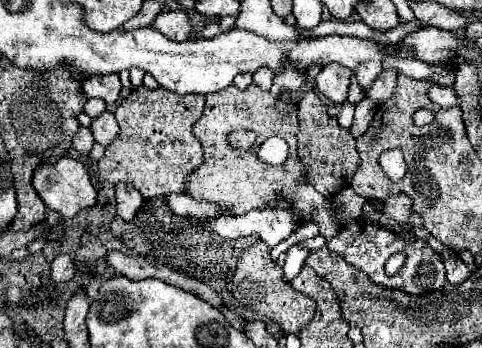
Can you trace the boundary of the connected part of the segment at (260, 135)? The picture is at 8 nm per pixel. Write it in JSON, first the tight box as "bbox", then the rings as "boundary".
{"bbox":[185,85,341,241],"boundary":[[[231,85],[219,93],[207,95],[203,115],[195,121],[193,133],[203,145],[203,163],[185,181],[189,197],[227,205],[231,215],[245,215],[251,209],[275,209],[281,205],[299,219],[297,225],[315,221],[327,241],[340,231],[341,225],[333,221],[331,201],[307,183],[307,169],[303,169],[297,155],[299,119],[295,103],[261,91],[257,85],[249,85],[247,89]]]}

